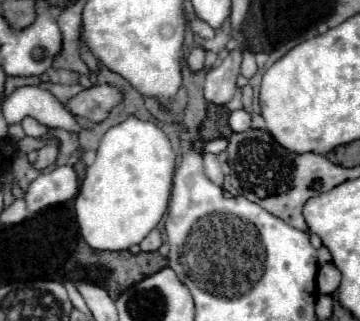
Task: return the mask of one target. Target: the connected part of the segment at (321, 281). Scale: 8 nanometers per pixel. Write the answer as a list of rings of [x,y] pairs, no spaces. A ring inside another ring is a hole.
[[[331,262],[319,266],[317,288],[319,288],[321,294],[333,294],[339,288],[339,282],[341,282],[341,274],[339,274],[339,270]]]

